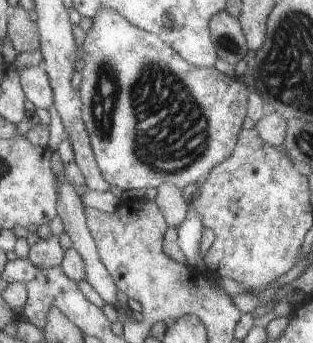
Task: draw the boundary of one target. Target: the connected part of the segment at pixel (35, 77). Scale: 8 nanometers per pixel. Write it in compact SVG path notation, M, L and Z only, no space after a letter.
M38 66L23 67L19 78L25 98L32 101L36 109L49 109L53 105L53 91L46 72Z

